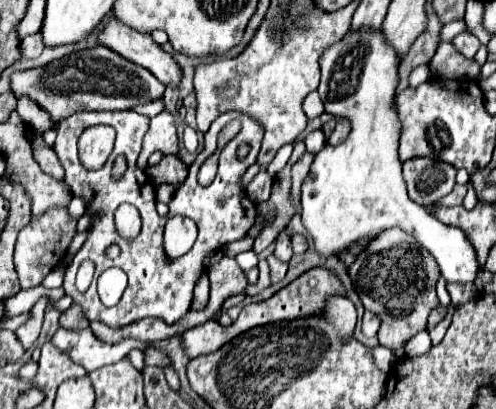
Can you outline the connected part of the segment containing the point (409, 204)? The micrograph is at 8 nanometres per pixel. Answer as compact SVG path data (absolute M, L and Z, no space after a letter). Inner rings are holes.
M381 28L349 30L339 42L331 44L321 54L321 84L317 92L323 100L325 112L349 120L351 132L341 144L327 144L315 154L309 176L301 186L301 220L313 236L317 252L323 256L337 254L355 242L399 226L413 234L417 242L433 254L447 282L473 282L479 264L475 248L469 244L463 230L441 224L407 196L397 154L401 134L401 122L395 108L399 64L401 58L397 56L397 50L387 44ZM361 46L365 46L367 52Z

